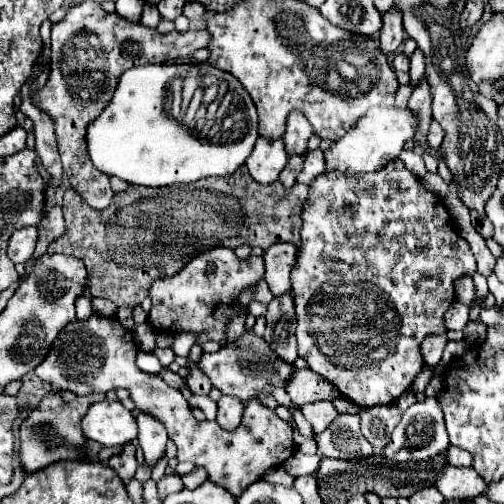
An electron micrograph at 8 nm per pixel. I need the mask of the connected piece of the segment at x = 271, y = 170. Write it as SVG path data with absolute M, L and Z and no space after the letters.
M259 137L255 141L255 147L251 151L251 155L247 157L245 165L249 169L249 175L257 181L257 183L273 183L277 181L281 169L285 167L287 163L287 153L285 153L285 147L283 147L283 141L277 139L277 141L269 141L269 139L263 139Z

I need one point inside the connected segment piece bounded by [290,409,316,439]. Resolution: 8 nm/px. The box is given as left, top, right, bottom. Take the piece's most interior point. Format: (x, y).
(304, 427)

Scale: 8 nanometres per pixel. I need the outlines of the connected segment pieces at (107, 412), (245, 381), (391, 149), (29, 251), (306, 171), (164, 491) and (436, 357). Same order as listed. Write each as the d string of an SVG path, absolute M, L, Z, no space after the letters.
M101 401L87 411L83 419L83 433L87 439L102 446L115 447L137 437L137 421L135 415L119 401Z
M249 331L243 337L239 337L233 345L221 347L217 353L201 353L197 367L211 379L213 387L217 387L221 393L233 395L241 401L249 401L259 391L269 393L269 385L283 387L283 379L291 375L293 365L275 359L275 355L271 355L271 347L267 347L267 343L263 343L261 337Z
M373 107L367 111L355 127L351 127L341 139L333 141L331 147L325 151L325 173L339 171L341 175L367 175L383 169L389 161L393 161L399 151L403 149L403 143L413 139L413 125L415 115L407 107Z
M23 227L15 231L9 239L7 255L13 263L25 263L35 253L35 241L37 241L37 227Z
M315 149L315 151L309 151L305 155L305 163L303 163L303 169L301 173L297 175L297 183L305 183L305 185L311 185L311 181L323 173L323 151L321 149Z
M165 475L159 483L157 483L157 491L159 491L159 499L163 501L167 495L171 493L177 493L183 489L183 483L181 483L181 475Z
M437 335L437 337L427 337L423 343L421 343L421 355L425 359L425 365L437 365L441 361L441 355L443 355L443 349L447 345L447 335Z

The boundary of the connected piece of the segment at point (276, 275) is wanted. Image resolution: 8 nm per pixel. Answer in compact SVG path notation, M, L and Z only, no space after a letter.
M275 243L263 255L265 279L275 297L289 291L289 275L297 263L297 247L291 243Z

